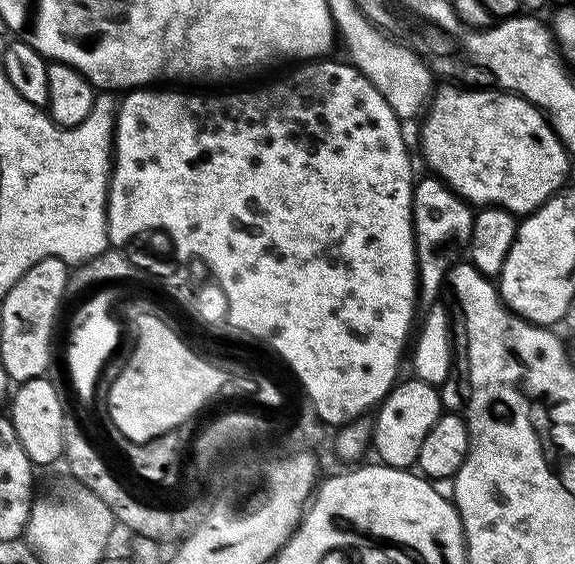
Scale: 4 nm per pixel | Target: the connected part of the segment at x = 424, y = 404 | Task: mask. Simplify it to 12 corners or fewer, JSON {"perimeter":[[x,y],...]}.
{"perimeter":[[396,382],[374,412],[378,462],[407,469],[444,407],[432,384]]}

